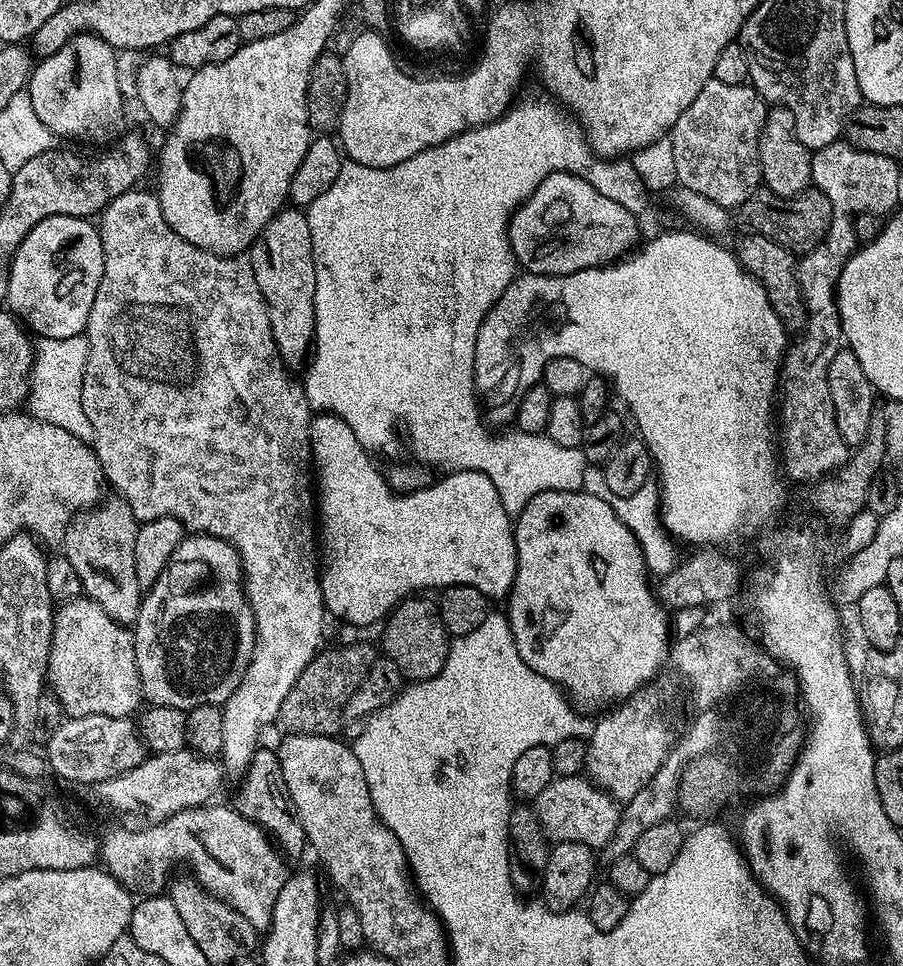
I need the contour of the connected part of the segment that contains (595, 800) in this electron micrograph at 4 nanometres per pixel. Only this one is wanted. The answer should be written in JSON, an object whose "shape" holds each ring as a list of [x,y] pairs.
{"shape":[[[583,775],[556,776],[546,790],[536,796],[534,807],[536,820],[545,836],[557,844],[582,842],[590,849],[601,850],[615,838],[616,827],[620,824],[621,805]]]}

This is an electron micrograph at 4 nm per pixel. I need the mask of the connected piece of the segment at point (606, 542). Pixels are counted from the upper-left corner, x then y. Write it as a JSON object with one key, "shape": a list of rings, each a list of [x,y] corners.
{"shape":[[[586,491],[579,492],[543,492],[534,498],[520,511],[520,515],[515,517],[514,531],[516,533],[516,577],[512,583],[512,590],[506,597],[506,615],[508,625],[512,631],[514,642],[518,646],[518,654],[522,654],[522,662],[530,666],[538,674],[542,674],[548,680],[553,680],[570,697],[573,705],[581,709],[592,708],[595,704],[608,704],[613,702],[623,702],[629,696],[634,695],[641,688],[651,685],[652,680],[660,672],[660,667],[665,667],[670,656],[670,635],[668,636],[668,616],[669,609],[660,603],[655,591],[648,588],[650,573],[642,550],[630,534],[630,530],[614,514],[611,503],[602,498],[594,498],[594,494]]]}

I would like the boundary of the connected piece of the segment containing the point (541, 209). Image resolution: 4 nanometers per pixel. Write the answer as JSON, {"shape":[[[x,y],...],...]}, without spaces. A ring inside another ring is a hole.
{"shape":[[[550,174],[512,214],[508,241],[517,265],[534,276],[565,276],[587,268],[602,268],[639,245],[637,213],[598,194],[590,182],[574,174]],[[632,244],[632,245],[631,245]],[[629,247],[629,248],[628,248]],[[628,248],[628,249],[627,249]]]}

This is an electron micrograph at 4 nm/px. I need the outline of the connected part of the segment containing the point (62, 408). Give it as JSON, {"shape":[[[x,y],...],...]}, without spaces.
{"shape":[[[83,335],[53,340],[45,336],[39,337],[32,353],[26,408],[34,418],[50,422],[50,426],[62,426],[62,430],[74,434],[74,438],[91,442],[94,438],[94,426],[90,426],[86,410],[82,410],[82,378],[87,357],[88,342]]]}

